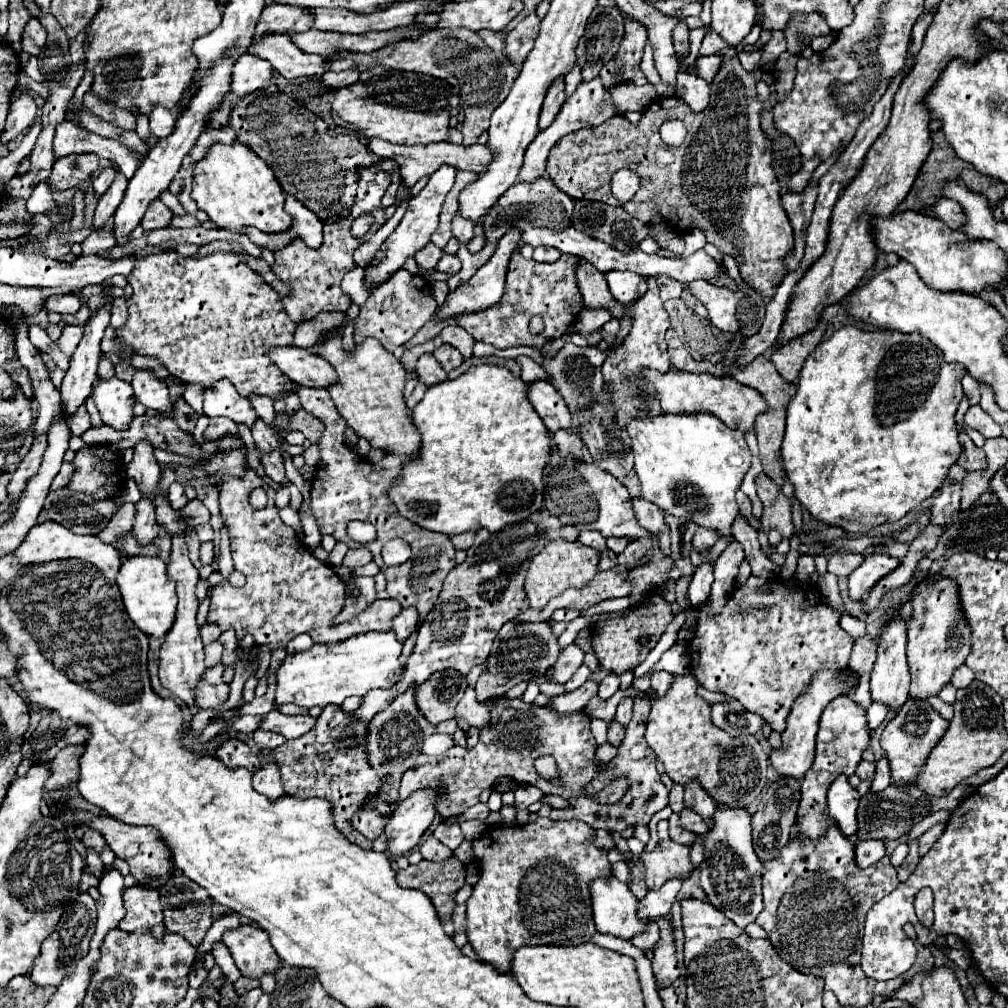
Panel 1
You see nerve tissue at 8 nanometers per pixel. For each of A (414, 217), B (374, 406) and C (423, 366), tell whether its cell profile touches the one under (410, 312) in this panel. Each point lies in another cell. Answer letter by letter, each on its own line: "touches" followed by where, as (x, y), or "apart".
A: touches (389, 278)
B: touches (376, 340)
C: apart

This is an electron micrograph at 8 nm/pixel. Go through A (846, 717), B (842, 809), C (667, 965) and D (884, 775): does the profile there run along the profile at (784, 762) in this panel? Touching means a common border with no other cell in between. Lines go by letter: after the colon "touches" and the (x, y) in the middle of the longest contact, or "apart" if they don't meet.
A: touches (818, 729)
B: apart
C: apart
D: apart

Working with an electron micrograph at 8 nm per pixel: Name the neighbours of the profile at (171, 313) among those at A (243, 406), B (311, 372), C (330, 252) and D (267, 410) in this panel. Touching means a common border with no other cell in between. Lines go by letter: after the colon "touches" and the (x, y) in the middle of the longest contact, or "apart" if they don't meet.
A: touches (232, 384)
B: touches (278, 366)
C: touches (286, 312)
D: touches (262, 396)

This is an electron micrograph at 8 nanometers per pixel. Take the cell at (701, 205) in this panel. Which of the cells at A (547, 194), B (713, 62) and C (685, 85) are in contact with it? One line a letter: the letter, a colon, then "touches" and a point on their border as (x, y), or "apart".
A: touches (559, 188)
B: touches (719, 70)
C: touches (689, 106)

